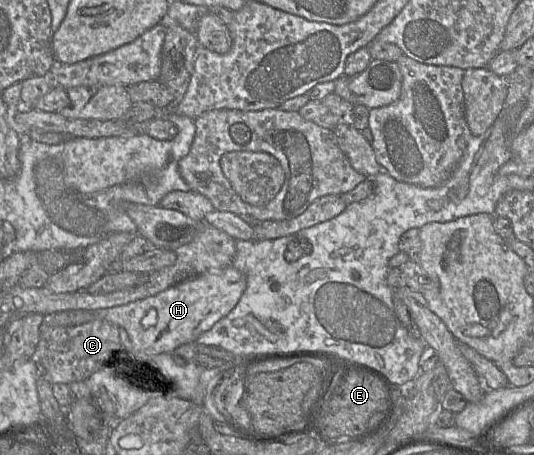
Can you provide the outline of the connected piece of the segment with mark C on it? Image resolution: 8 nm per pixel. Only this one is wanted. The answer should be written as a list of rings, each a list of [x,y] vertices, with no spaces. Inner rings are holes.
[[[94,319],[78,326],[70,326],[68,335],[71,348],[66,352],[51,350],[46,340],[39,340],[31,360],[36,364],[40,377],[50,384],[87,380],[94,372],[106,366],[110,358],[121,351],[120,327],[102,319]]]

